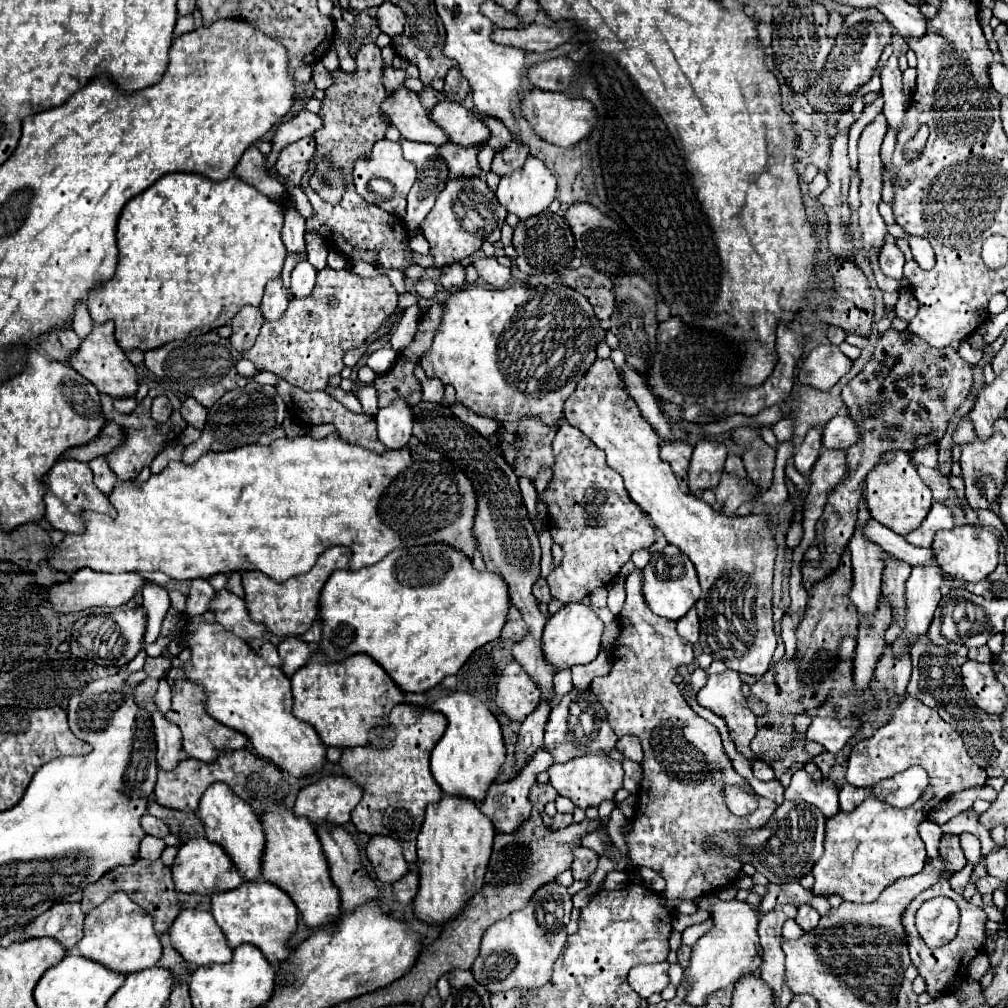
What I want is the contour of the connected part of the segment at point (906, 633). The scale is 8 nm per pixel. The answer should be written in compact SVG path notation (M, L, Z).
M912 567L912 575L906 581L906 625L892 643L894 657L910 653L918 635L928 631L940 601L940 583L938 567Z

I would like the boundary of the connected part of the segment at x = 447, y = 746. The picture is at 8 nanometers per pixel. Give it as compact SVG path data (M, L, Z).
M462 691L440 695L436 701L428 703L428 709L438 711L448 719L446 733L436 743L430 761L430 771L436 783L448 795L464 795L480 803L480 799L484 799L484 791L498 777L498 771L506 761L500 723L478 697Z

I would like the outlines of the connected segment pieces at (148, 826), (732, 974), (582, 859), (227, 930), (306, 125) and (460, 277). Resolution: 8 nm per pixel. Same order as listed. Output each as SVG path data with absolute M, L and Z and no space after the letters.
M144 815L142 819L140 819L140 823L142 823L142 827L144 827L144 831L148 833L148 835L154 835L154 837L166 837L170 831L168 831L168 825L164 823L164 821L160 821L160 819L156 819L156 817L152 817L152 815Z
M716 895L700 897L698 907L710 911L714 919L714 927L692 945L692 955L690 955L692 959L684 969L684 979L682 979L682 985L686 989L684 999L688 1005L704 1005L708 1001L708 995L736 983L742 975L754 971L762 961L758 933L756 933L758 927L756 909L736 899L722 901Z
M578 847L578 849L576 849L576 855L574 855L574 863L572 863L574 879L576 879L576 881L588 879L588 877L594 873L596 865L598 865L598 855L596 855L592 849Z
M246 881L232 891L212 893L212 915L222 927L232 949L236 949L240 943L252 943L264 953L270 963L284 961L288 957L288 947L284 947L284 939L288 939L288 935L296 931L298 909L290 895L274 883Z
M300 111L296 117L292 117L290 121L282 123L274 135L274 141L272 141L272 151L267 155L267 165L274 167L276 159L280 154L280 149L284 145L290 145L306 135L314 135L316 131L322 129L322 119L318 113L312 113L312 111Z
M452 263L450 269L446 269L446 273L442 275L444 279L444 287L450 289L450 287L462 287L464 285L464 267L460 263Z

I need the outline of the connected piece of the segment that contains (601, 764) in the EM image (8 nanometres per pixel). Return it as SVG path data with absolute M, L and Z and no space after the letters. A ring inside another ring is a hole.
M588 753L576 759L570 759L566 763L554 763L550 769L550 783L558 791L558 795L568 797L574 801L574 805L586 809L590 805L600 805L604 799L612 799L614 793L622 787L622 765L616 759L610 759L606 753Z

